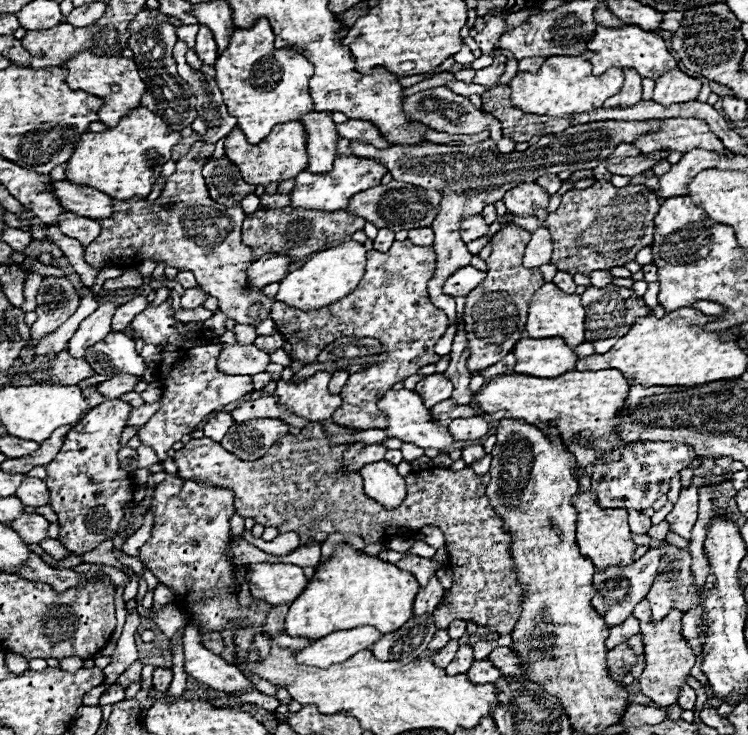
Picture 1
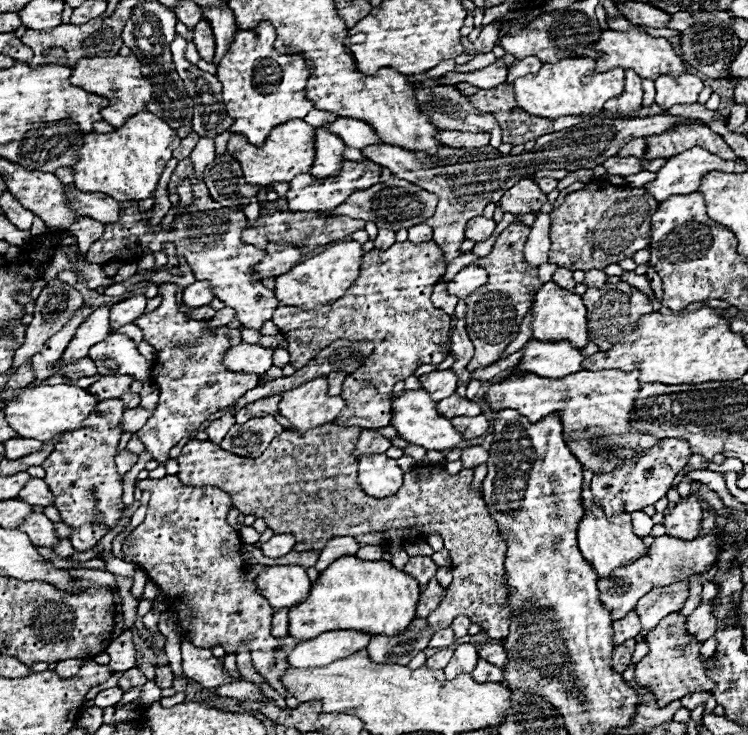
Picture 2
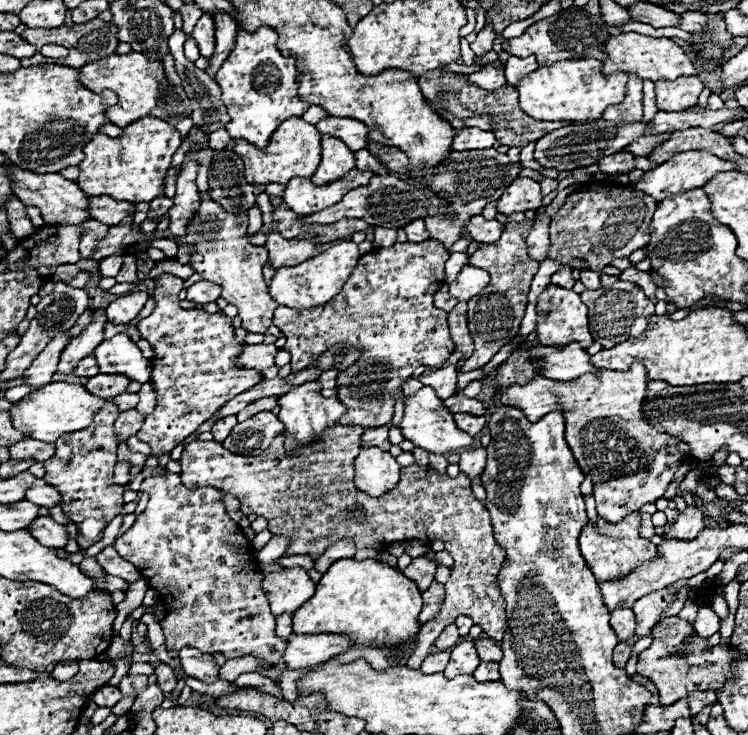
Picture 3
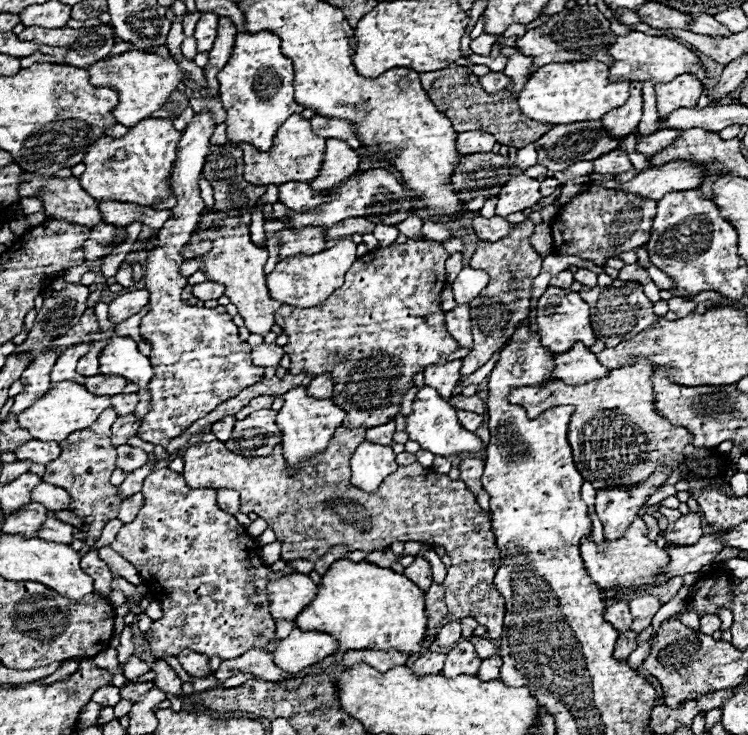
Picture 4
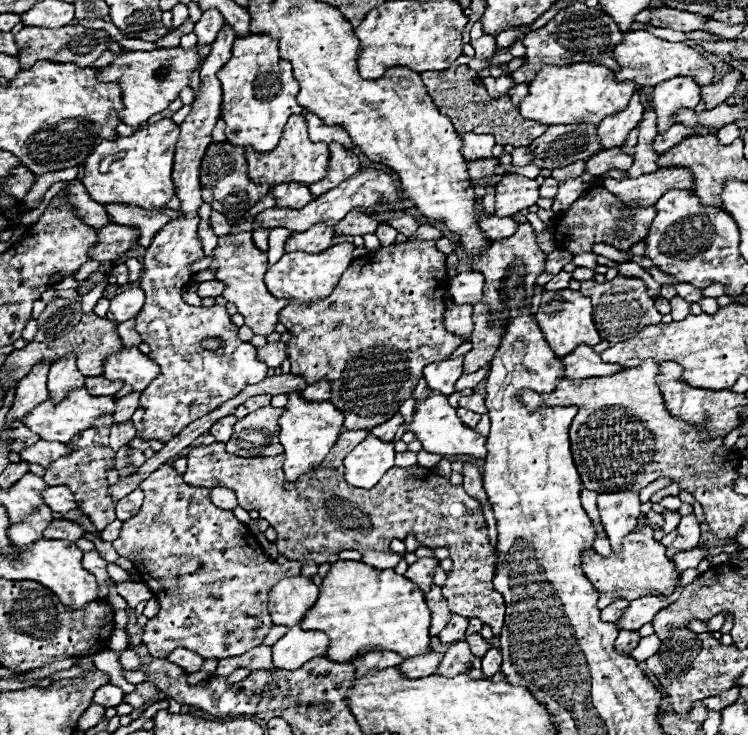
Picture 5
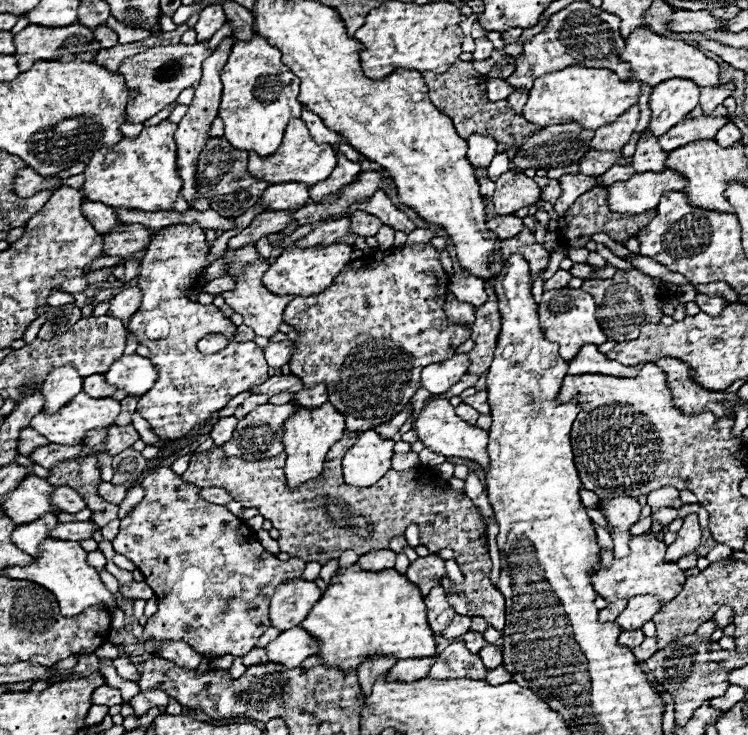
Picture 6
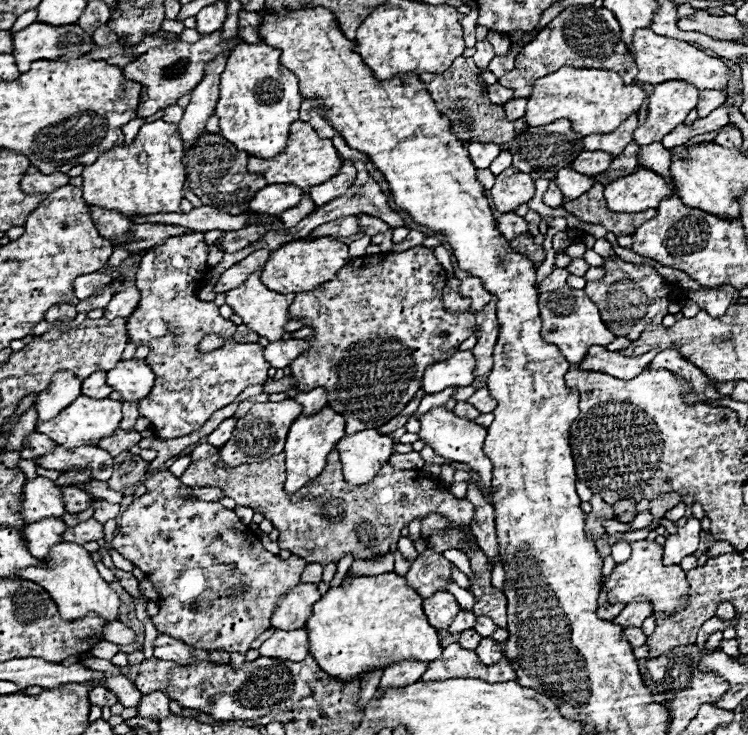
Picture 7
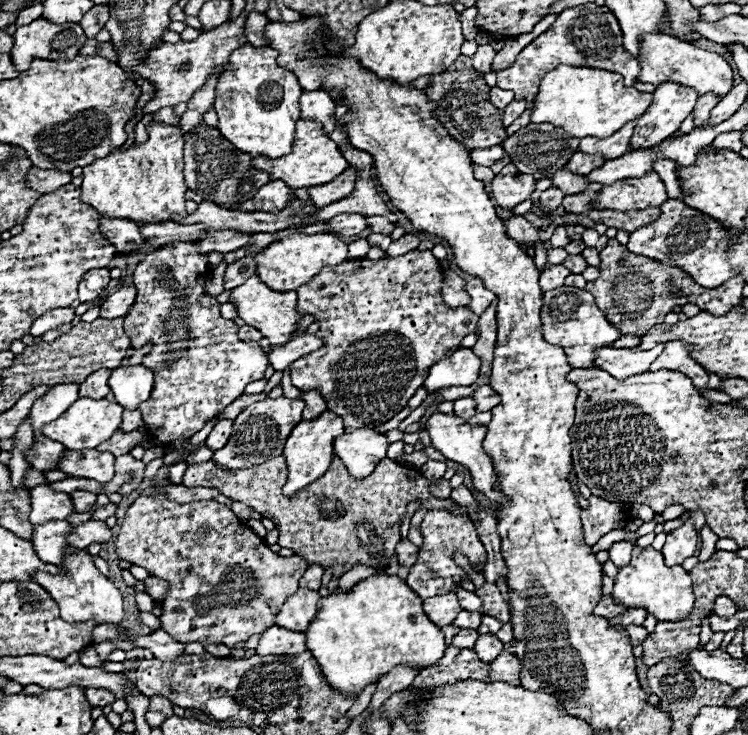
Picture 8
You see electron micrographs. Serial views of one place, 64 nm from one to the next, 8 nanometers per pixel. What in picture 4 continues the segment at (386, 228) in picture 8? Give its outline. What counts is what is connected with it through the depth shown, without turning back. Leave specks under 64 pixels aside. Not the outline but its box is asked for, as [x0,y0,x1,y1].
[326,218,376,240]

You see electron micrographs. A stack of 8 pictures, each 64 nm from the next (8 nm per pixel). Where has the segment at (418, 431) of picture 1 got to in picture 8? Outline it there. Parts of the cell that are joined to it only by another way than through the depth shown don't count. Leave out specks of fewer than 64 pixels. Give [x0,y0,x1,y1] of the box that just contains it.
[426,412,508,506]

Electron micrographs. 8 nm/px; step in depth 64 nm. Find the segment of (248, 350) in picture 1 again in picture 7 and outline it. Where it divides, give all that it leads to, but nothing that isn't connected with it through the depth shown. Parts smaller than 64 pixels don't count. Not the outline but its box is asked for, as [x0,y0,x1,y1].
[264,340,308,368]

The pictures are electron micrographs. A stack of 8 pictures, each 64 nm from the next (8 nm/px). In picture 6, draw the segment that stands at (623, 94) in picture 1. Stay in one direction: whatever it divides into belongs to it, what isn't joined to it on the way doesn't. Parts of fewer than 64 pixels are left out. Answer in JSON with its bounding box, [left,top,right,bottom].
[590,104,640,150]

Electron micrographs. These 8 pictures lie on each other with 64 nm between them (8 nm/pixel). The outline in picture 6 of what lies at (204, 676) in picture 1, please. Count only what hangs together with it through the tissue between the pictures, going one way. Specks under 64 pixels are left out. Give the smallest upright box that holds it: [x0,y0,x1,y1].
[158,642,202,670]

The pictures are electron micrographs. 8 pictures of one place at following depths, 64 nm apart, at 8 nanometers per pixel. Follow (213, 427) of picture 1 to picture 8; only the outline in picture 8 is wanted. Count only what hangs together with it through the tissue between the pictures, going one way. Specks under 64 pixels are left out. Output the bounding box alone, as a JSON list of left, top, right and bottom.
[206,420,234,450]

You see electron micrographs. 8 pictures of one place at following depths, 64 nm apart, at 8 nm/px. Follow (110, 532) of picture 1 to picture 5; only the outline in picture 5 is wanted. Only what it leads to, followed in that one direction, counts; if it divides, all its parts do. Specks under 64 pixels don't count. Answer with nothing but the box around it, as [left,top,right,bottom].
[44,416,116,532]

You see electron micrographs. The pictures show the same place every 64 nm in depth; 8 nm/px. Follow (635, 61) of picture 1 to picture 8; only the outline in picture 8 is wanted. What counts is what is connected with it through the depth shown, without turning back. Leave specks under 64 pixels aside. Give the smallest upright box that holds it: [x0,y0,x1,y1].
[638,34,732,96]

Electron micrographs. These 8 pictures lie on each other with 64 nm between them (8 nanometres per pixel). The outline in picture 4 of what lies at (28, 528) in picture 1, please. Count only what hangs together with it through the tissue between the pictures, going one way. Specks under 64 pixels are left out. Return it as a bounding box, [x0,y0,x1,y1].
[38,518,74,544]

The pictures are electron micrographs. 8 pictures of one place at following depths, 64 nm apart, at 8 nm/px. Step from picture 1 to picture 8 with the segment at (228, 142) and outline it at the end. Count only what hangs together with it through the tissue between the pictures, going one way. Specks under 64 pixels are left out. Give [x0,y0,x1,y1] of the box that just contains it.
[252,120,348,188]

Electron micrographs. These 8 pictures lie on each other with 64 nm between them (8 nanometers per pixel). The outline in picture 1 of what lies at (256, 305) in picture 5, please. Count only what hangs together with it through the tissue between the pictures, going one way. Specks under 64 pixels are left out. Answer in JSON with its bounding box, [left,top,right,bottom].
[86,142,274,324]

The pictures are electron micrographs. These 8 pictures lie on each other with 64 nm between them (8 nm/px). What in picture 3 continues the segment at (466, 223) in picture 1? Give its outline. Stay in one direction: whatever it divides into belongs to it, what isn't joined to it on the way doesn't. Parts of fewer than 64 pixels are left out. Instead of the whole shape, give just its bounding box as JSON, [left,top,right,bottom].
[468,216,502,244]

